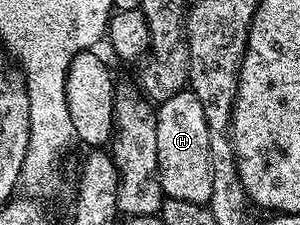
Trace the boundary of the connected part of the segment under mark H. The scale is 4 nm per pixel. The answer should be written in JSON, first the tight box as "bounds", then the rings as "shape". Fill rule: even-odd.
{"bounds":[155,88,213,205],"shape":[[[190,88],[158,102],[155,114],[157,123],[157,167],[159,182],[164,194],[173,199],[207,205],[213,191],[213,171],[209,151],[209,127],[205,123],[205,106]]]}

